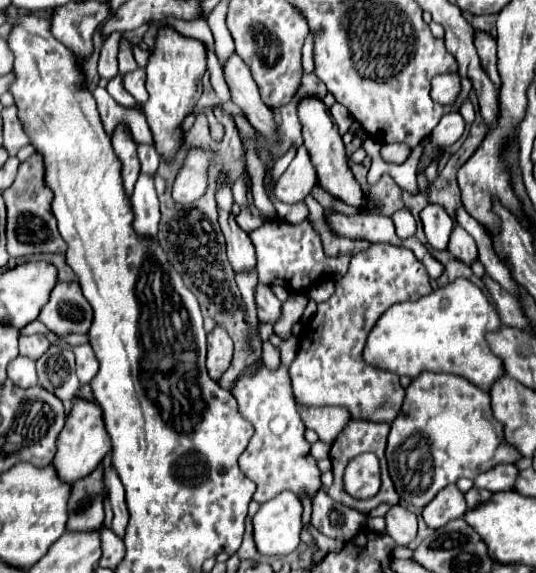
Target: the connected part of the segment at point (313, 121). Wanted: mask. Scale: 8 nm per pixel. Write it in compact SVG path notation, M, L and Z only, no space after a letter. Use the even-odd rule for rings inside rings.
M305 95L299 105L297 105L297 113L299 113L299 121L303 125L303 139L305 139L305 147L311 155L313 167L317 171L319 183L321 187L331 193L333 197L341 199L347 205L355 205L355 207L363 207L365 199L361 193L359 183L355 181L349 165L347 165L347 155L345 155L345 145L341 141L341 135L337 131L335 121L329 115L329 109L325 107L325 103L317 97L317 95Z

